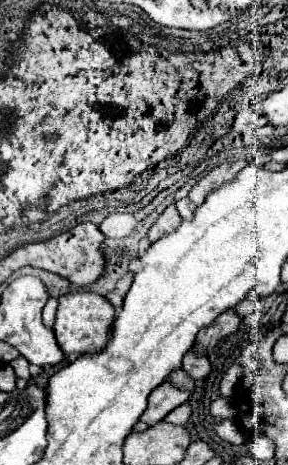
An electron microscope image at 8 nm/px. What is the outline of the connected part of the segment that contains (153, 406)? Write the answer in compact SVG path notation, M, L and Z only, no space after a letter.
M166 380L162 386L158 386L150 398L148 398L148 408L142 414L142 422L146 422L148 426L158 424L168 412L172 412L176 406L184 404L190 398L190 390L184 388L176 388L170 380Z

